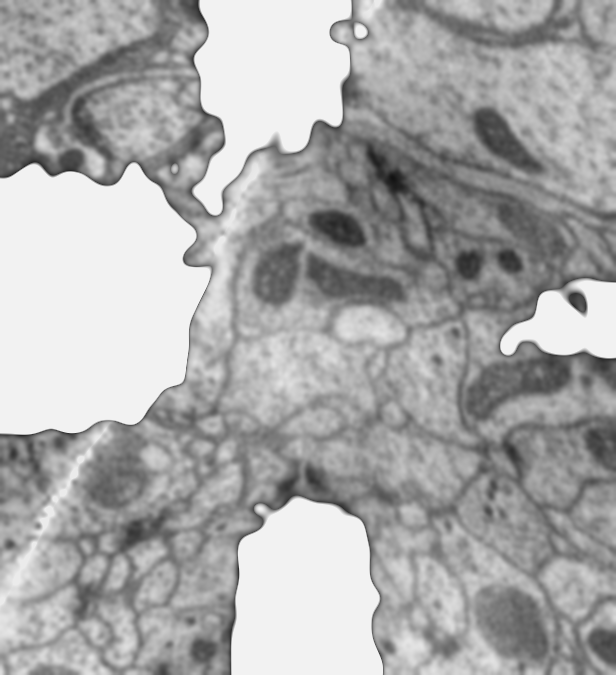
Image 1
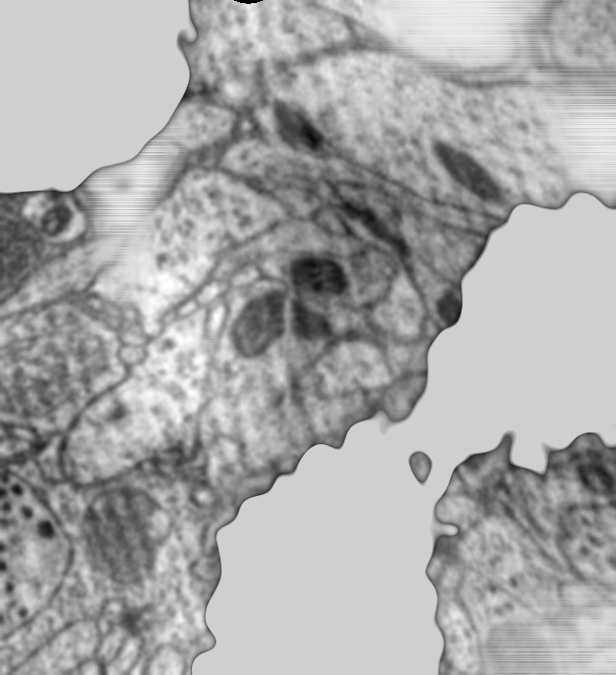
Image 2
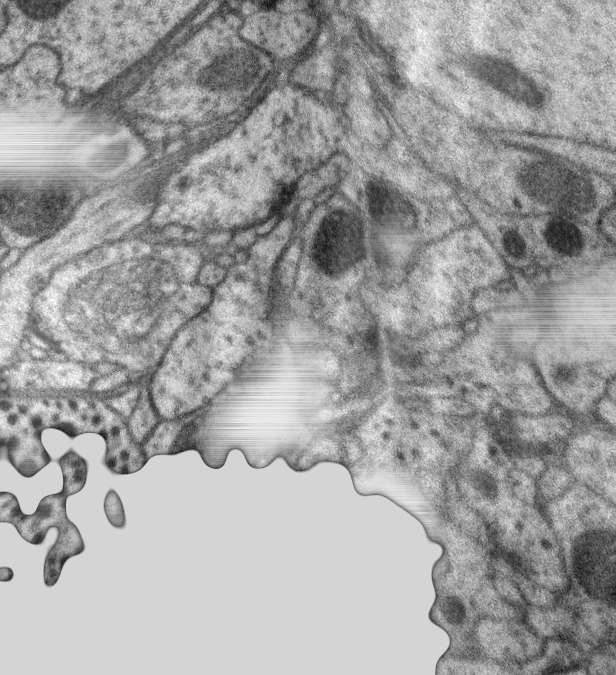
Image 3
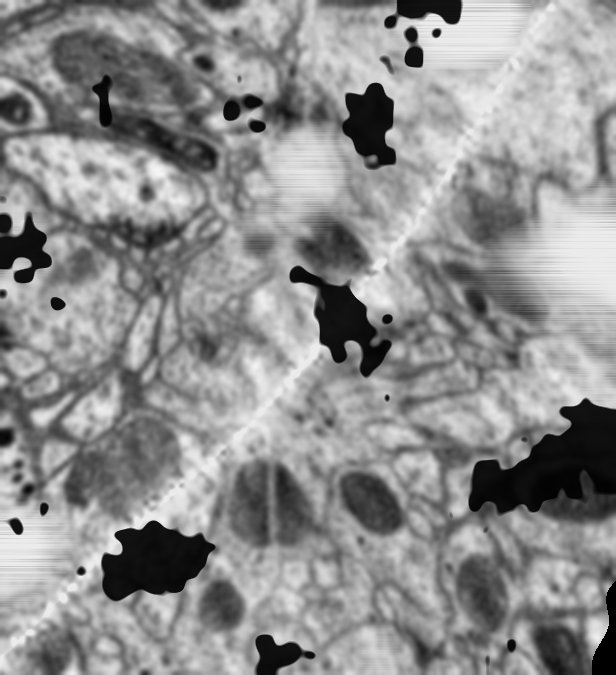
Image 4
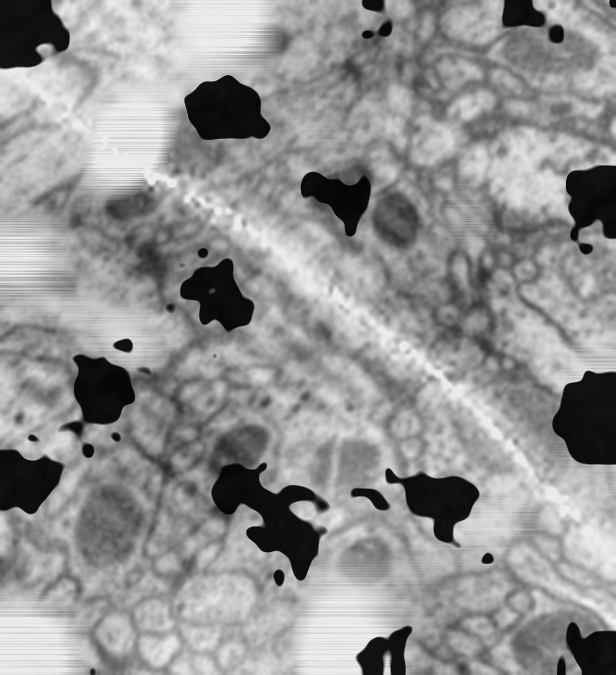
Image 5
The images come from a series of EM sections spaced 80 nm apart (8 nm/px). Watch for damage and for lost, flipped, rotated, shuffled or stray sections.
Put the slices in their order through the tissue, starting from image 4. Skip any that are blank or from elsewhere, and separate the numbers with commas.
4, 5, 3, 2, 1

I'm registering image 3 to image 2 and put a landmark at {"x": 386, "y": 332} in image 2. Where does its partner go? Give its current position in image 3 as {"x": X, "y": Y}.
{"x": 459, "y": 270}

